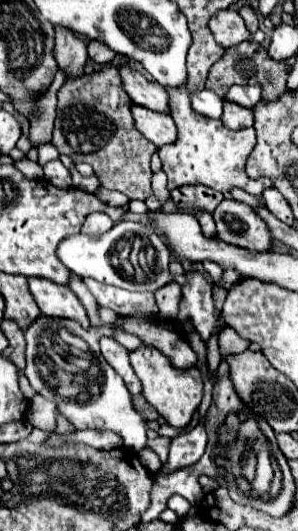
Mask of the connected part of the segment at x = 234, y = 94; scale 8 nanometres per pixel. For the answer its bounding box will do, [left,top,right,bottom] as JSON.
[227,85,263,109]

